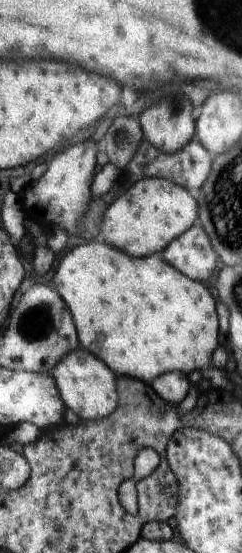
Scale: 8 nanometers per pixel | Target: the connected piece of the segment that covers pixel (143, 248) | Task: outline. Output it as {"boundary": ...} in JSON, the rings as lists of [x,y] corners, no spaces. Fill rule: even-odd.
{"boundary":[[[145,178],[121,193],[106,209],[101,234],[105,242],[118,247],[131,257],[147,257],[160,253],[198,218],[194,193],[165,178]]]}

